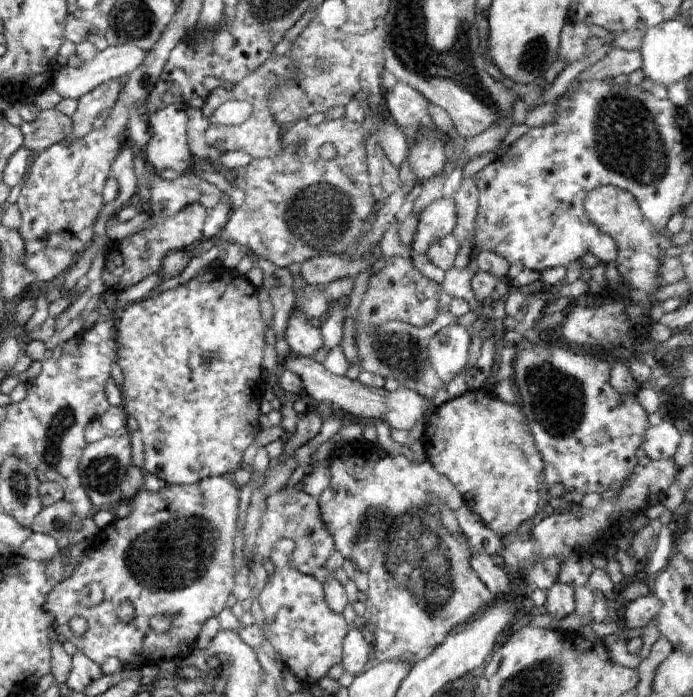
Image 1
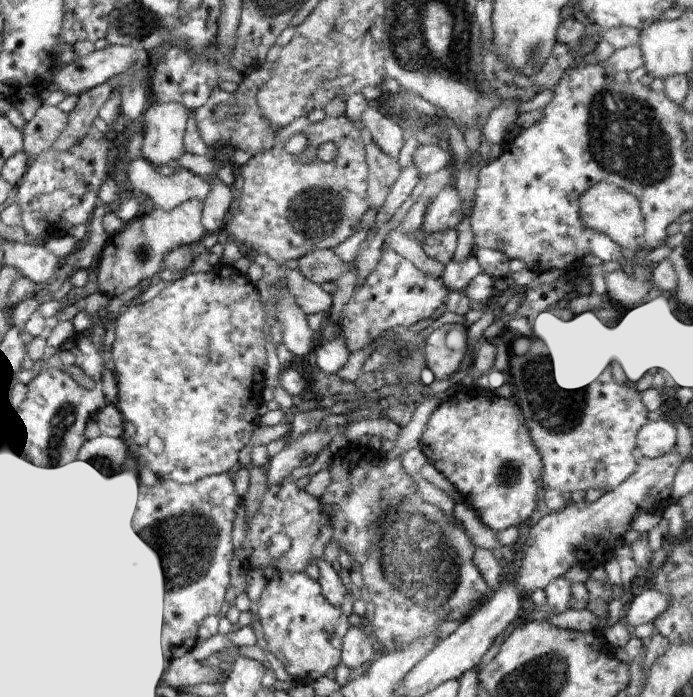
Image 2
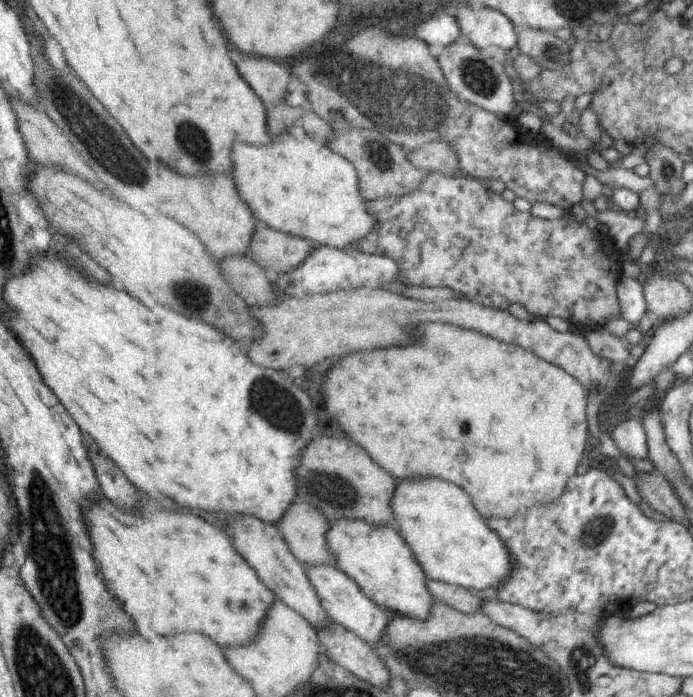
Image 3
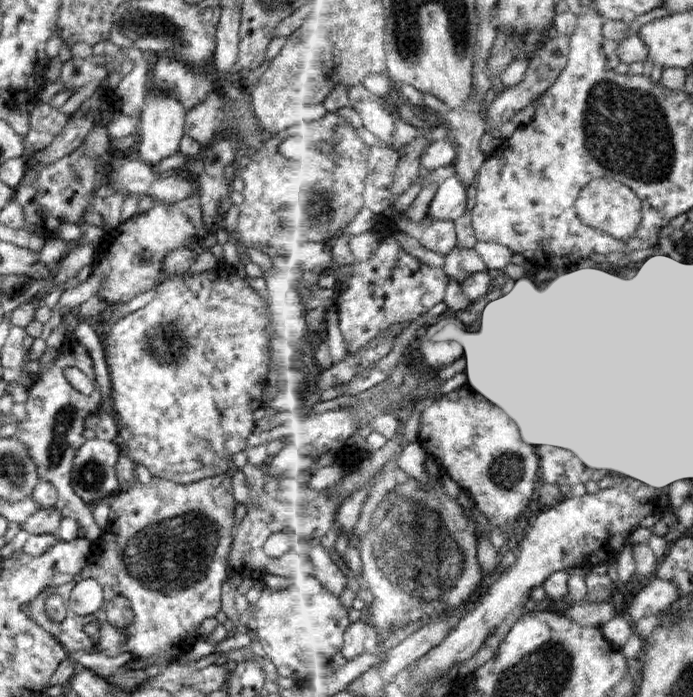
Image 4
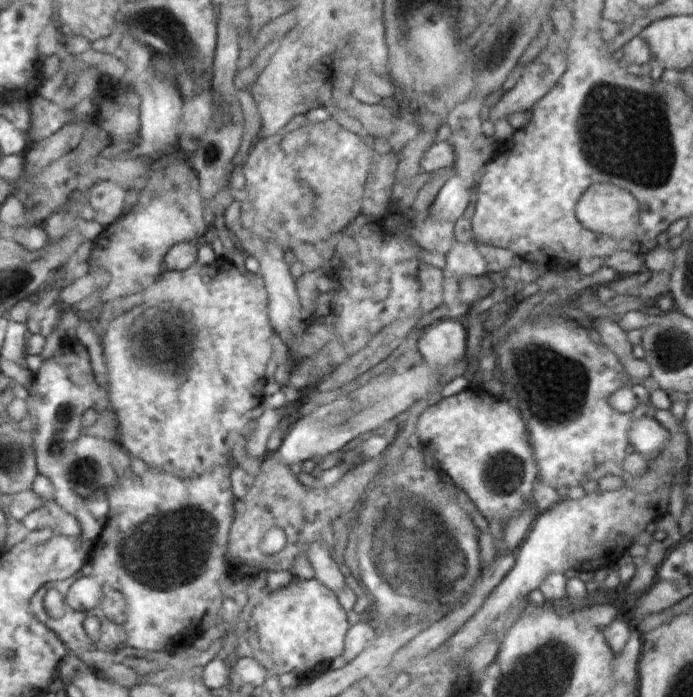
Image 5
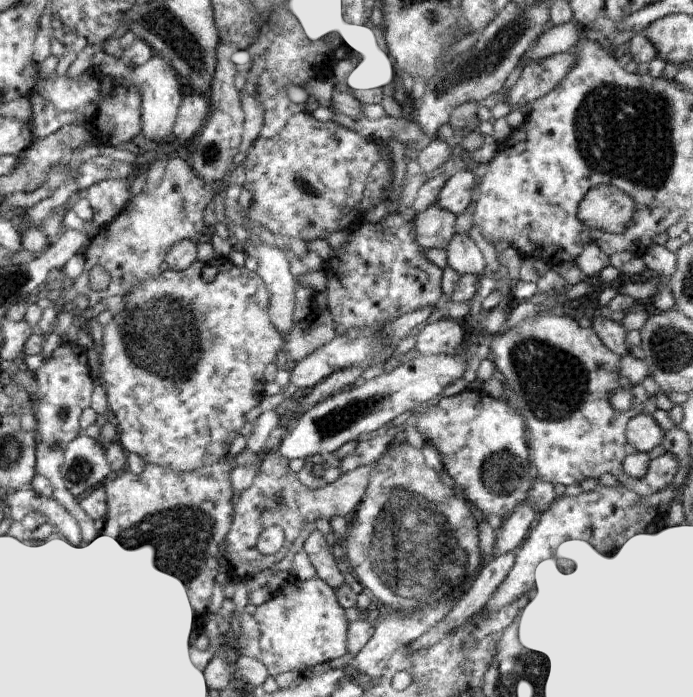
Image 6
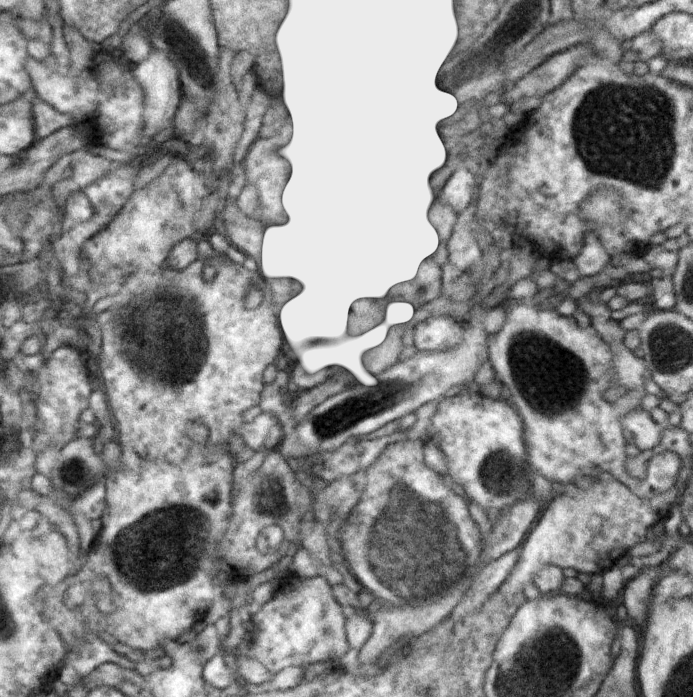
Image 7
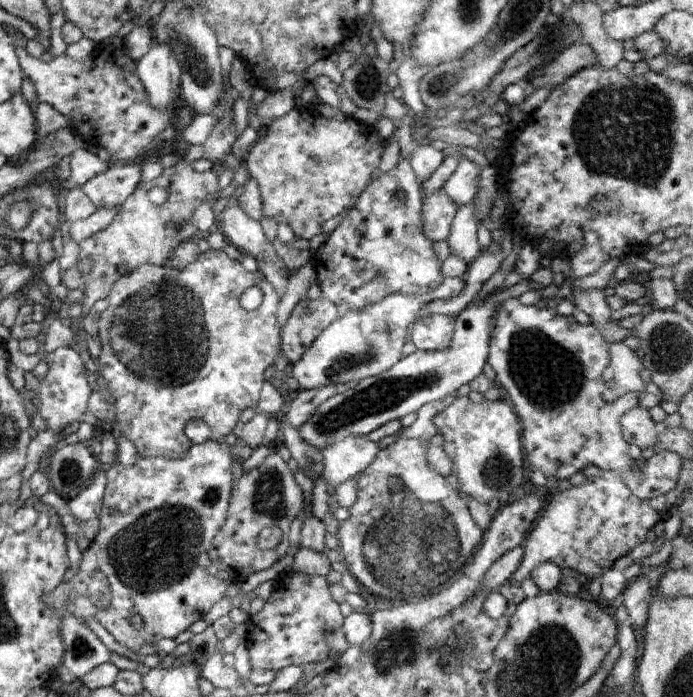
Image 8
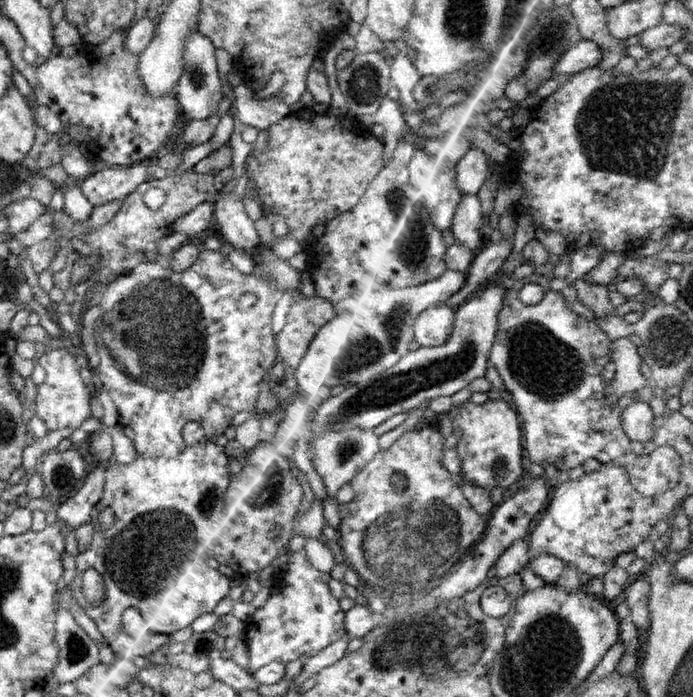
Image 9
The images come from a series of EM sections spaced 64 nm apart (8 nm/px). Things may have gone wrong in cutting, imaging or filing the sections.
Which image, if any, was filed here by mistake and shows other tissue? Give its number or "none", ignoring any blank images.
3

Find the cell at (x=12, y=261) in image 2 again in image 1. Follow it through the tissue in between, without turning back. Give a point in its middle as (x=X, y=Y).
(x=48, y=264)

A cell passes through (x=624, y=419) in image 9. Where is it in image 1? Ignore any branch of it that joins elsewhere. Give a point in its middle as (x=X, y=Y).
(x=660, y=441)

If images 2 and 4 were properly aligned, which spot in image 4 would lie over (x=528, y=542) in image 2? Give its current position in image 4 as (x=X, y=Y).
(x=528, y=538)

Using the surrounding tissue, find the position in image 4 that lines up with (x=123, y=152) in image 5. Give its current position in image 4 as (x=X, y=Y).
(x=123, y=156)

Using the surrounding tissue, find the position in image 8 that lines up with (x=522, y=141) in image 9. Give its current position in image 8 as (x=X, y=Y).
(x=520, y=145)

